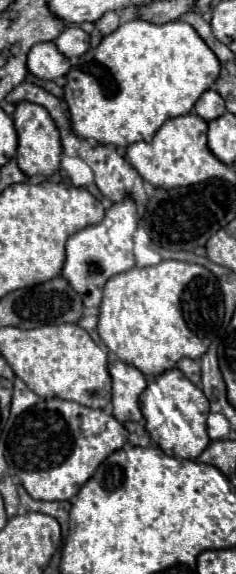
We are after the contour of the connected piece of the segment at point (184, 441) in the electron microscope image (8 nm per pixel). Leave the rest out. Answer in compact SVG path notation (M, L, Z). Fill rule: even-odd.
M170 369L158 375L146 391L140 395L140 407L146 421L146 431L152 441L170 457L178 459L196 459L210 443L206 431L206 417L210 413L210 405L202 389L190 383L180 369Z

